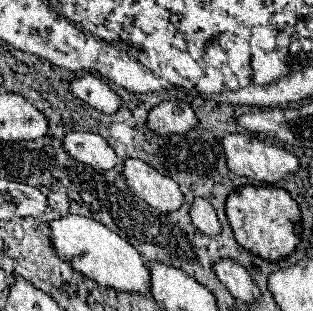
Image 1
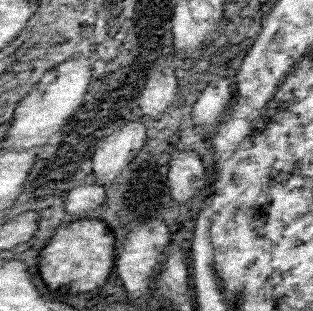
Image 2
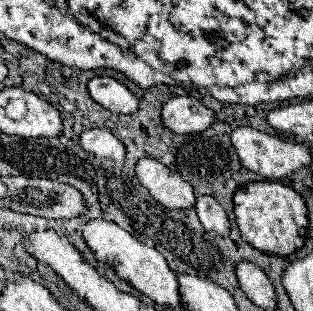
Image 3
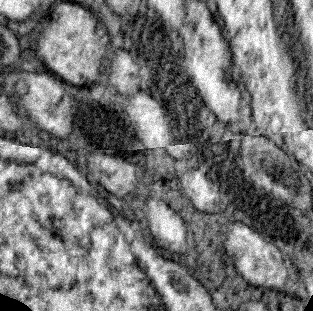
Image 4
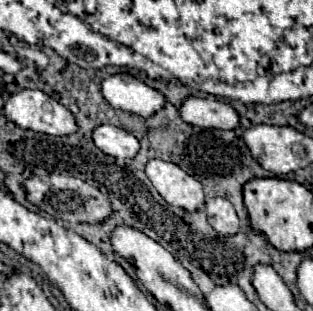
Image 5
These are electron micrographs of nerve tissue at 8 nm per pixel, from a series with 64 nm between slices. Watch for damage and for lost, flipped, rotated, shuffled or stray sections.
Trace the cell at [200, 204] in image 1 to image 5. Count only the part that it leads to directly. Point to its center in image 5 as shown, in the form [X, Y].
[221, 213]

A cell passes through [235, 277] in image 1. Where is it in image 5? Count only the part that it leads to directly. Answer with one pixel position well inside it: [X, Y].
[271, 289]

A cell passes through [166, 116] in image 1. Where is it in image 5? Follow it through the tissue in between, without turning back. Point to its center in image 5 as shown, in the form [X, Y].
[203, 113]

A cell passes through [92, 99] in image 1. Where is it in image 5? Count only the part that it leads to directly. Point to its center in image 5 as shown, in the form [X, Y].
[125, 93]

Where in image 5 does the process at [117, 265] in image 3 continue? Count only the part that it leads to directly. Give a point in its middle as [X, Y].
[172, 284]

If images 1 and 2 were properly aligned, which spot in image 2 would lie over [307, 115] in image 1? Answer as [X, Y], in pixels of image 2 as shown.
[179, 303]

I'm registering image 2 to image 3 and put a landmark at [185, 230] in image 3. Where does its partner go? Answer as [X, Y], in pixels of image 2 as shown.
[71, 174]

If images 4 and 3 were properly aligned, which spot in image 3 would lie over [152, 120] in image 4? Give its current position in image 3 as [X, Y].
[169, 188]

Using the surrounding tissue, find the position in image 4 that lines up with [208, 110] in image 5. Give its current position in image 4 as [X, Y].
[99, 170]

